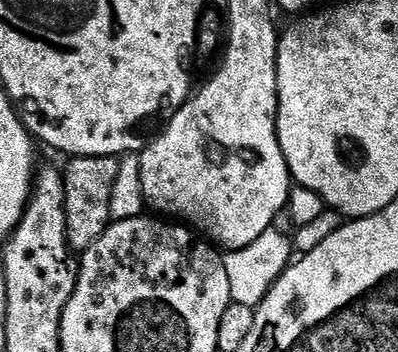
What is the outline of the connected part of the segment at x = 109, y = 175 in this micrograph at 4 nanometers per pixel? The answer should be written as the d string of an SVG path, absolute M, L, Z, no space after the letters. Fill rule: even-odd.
M112 155L99 157L73 157L63 167L65 177L65 217L67 223L67 241L69 250L84 253L99 237L103 237L105 228L111 220L111 189L115 185L115 177L119 177L119 162Z

